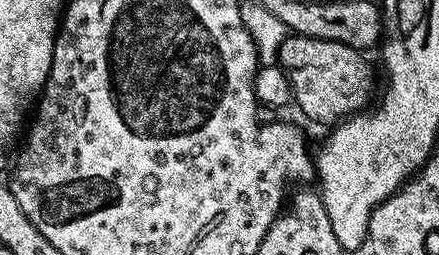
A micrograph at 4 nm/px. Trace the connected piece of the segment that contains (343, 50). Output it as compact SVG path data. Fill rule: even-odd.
M289 33L277 49L276 62L289 79L295 107L297 103L298 109L317 123L333 125L366 110L365 102L373 95L373 67L365 59L351 45Z

